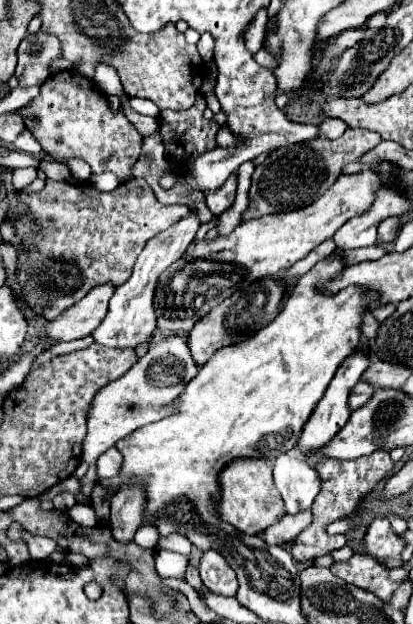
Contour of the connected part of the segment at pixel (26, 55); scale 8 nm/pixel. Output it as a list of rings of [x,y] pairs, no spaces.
[[[28,33],[26,39],[18,45],[18,65],[16,77],[22,87],[44,83],[50,75],[50,63],[62,57],[58,37],[52,33]]]

